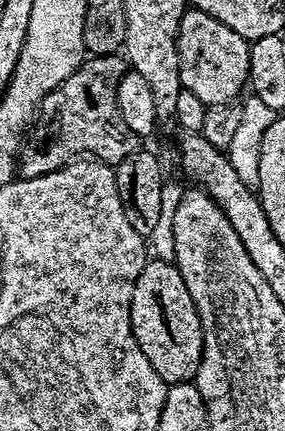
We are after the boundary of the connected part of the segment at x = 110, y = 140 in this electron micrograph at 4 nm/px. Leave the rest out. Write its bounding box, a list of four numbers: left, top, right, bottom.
[16,53,132,180]

